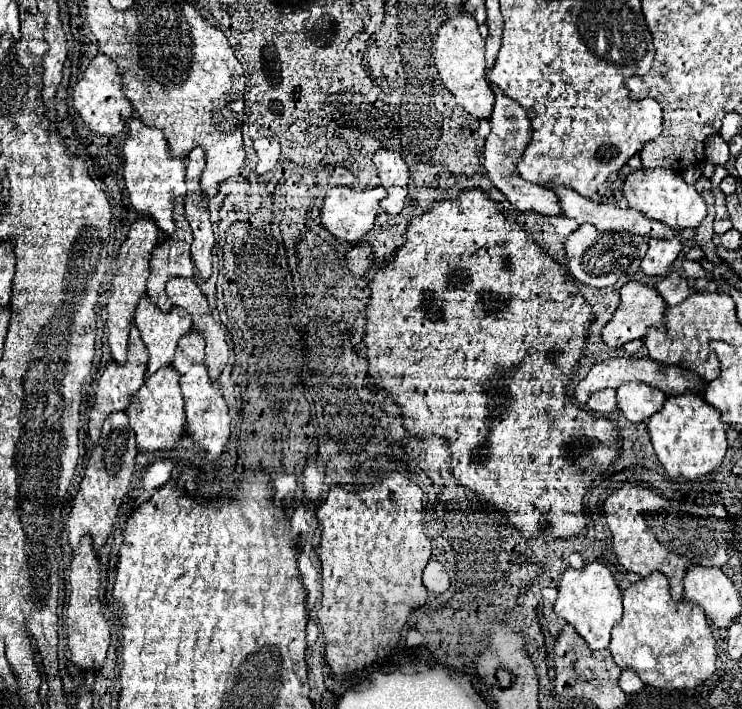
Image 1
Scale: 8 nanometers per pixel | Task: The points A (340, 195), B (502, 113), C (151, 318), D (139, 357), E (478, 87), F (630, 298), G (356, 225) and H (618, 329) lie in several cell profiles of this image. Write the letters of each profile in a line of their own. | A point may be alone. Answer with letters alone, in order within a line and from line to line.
A G
B
C
D
E
F H

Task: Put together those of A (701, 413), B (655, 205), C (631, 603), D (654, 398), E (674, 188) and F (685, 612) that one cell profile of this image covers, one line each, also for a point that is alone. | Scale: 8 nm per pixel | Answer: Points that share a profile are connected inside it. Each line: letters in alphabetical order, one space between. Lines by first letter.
A
B E
C F
D

